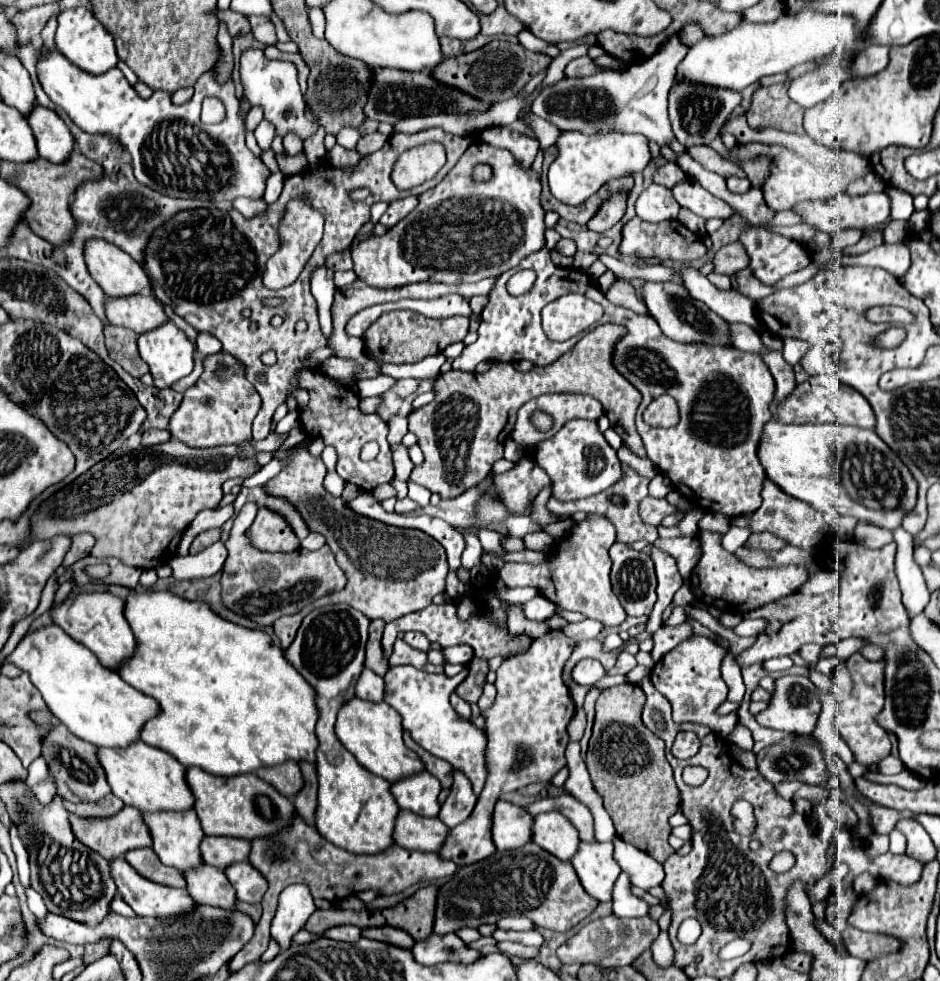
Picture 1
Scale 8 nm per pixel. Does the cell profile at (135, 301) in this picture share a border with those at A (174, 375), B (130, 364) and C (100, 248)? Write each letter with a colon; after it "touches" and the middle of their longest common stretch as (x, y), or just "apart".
A: touches (153, 328)
B: touches (124, 327)
C: touches (126, 295)

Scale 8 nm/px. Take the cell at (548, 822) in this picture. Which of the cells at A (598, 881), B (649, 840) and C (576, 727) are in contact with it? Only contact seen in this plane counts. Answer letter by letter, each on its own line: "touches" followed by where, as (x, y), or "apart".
A: touches (576, 851)
B: apart
C: apart

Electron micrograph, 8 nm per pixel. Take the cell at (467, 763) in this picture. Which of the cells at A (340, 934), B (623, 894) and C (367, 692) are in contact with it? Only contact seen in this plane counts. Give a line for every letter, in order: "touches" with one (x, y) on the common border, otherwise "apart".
A: apart
B: apart
C: touches (383, 688)

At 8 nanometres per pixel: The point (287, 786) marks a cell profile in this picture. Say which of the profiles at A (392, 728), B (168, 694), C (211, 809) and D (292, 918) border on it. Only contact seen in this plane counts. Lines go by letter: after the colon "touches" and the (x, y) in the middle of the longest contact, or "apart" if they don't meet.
A: apart
B: touches (276, 765)
C: touches (272, 786)
D: apart

